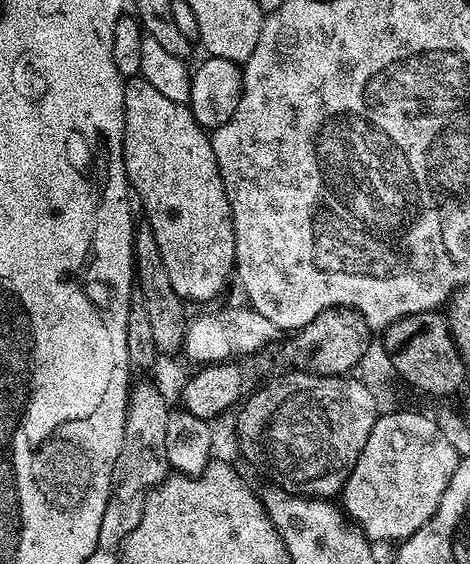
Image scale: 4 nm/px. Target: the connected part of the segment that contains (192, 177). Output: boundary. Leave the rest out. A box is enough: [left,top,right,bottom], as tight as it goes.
[125,77,237,303]

